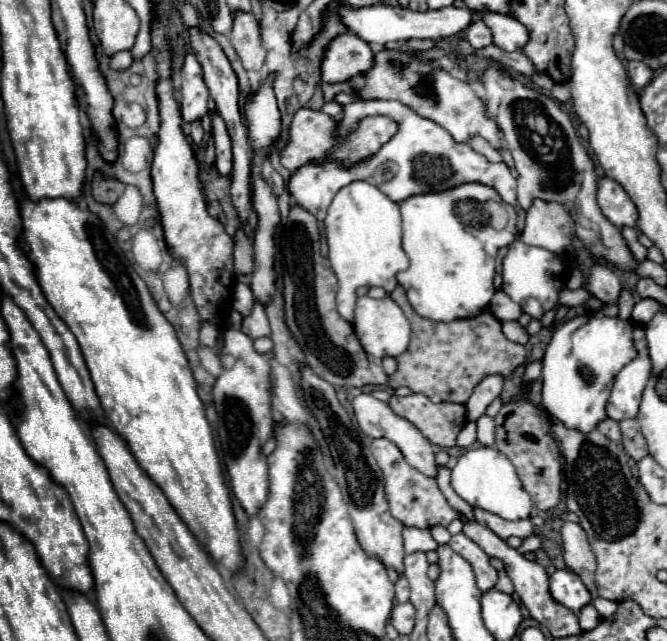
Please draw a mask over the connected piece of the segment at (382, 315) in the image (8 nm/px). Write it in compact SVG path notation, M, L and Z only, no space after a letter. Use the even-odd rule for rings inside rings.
M360 296L358 304L356 304L354 330L356 330L356 336L358 336L360 344L364 346L364 350L376 358L386 358L386 356L396 358L406 350L406 346L410 342L410 322L406 320L404 312L390 296L386 296L382 300L374 300L370 296Z

